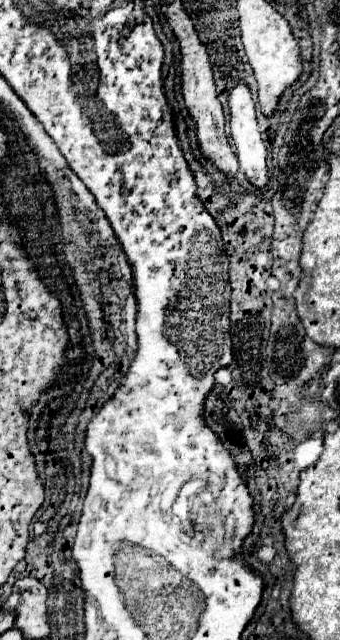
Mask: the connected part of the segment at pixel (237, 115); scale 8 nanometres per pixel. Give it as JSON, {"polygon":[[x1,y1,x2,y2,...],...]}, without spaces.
{"polygon":[[237,82,227,94,227,104,231,110,231,140,237,148,239,166,253,186,265,186,267,150,261,140,259,124,255,118,255,102,251,98,249,86,245,82]]}

